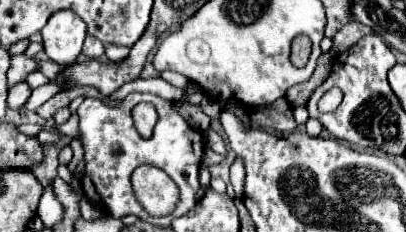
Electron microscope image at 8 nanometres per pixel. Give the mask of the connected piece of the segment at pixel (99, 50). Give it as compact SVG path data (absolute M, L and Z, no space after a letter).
M87 36L87 38L85 38L83 54L85 54L87 58L101 58L103 52L105 52L105 46L103 46L97 38L93 38L93 36Z

